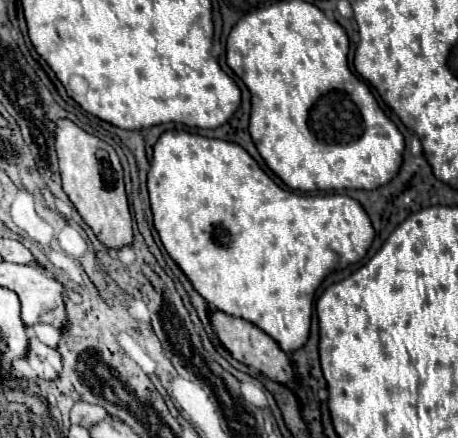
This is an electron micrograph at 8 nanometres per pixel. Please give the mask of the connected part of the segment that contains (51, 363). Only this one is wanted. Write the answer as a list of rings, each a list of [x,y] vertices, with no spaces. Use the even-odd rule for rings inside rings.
[[[28,331],[28,355],[24,357],[30,367],[36,371],[40,379],[54,379],[62,369],[60,353],[36,339],[34,333]]]

